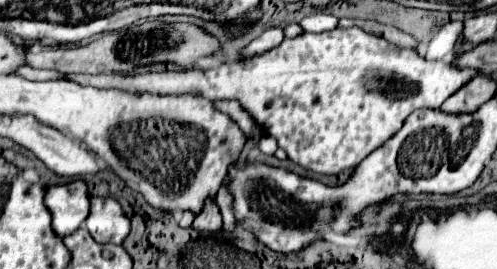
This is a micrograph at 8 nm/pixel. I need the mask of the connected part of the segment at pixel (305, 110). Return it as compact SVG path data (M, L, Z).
M336 27L324 33L302 33L294 39L284 39L276 49L262 55L246 57L232 65L218 65L214 69L182 69L162 73L110 73L110 75L84 75L66 73L66 81L96 89L120 89L128 93L156 93L156 95L182 95L194 93L208 97L210 101L236 99L244 111L248 111L264 133L272 135L278 145L288 153L288 159L296 165L324 175L336 175L340 171L356 167L374 149L384 145L392 135L398 133L406 117L416 109L438 109L446 97L464 87L472 77L480 75L478 69L456 67L450 61L428 61L416 49L404 49L388 43L384 37L370 35L358 27L342 29Z

